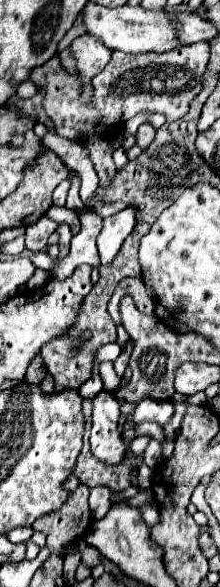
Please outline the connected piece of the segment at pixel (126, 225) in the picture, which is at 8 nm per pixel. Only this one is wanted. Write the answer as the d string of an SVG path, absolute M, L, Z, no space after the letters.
M133 206L125 208L119 214L113 214L103 220L103 230L97 238L97 250L99 250L99 266L111 264L117 252L121 250L125 238L133 232L135 226L135 210Z

